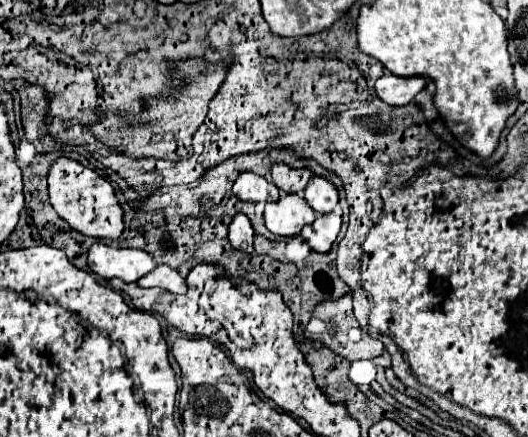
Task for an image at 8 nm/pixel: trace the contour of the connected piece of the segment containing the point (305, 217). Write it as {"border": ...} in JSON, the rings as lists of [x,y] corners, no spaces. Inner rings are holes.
{"border":[[[281,194],[277,202],[265,206],[265,226],[275,236],[297,236],[301,228],[313,220],[315,212],[301,194]]]}

